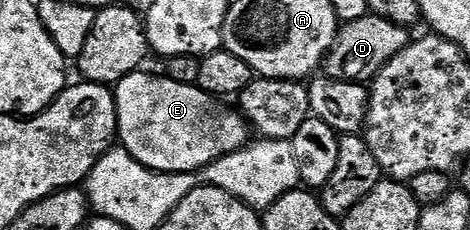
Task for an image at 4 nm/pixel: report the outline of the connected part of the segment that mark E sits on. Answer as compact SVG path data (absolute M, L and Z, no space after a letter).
M139 69L121 79L113 88L113 93L118 110L121 150L153 171L167 171L173 175L181 171L201 171L210 163L241 151L251 142L252 127L241 110L233 106L230 108L226 104L229 102L201 91L196 85L180 85L180 81L172 81L165 74L149 75L146 69Z

